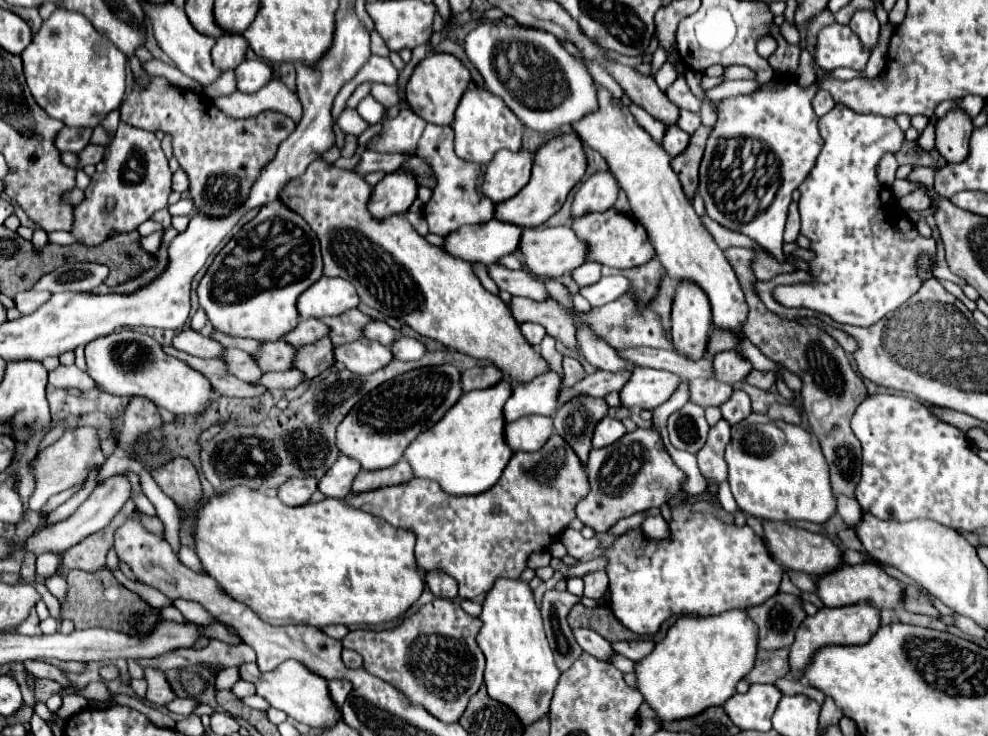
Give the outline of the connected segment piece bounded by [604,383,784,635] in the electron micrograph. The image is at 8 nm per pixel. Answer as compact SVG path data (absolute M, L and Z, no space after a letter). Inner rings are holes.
M682 383L680 391L676 391L676 395L672 395L672 399L668 399L666 403L662 403L660 407L656 407L652 411L654 413L652 423L654 423L658 435L662 437L666 453L676 463L676 467L680 467L686 475L684 483L682 483L684 499L672 507L672 519L668 521L670 535L666 539L656 541L656 539L646 537L644 531L640 527L636 527L636 529L626 531L624 535L620 535L618 537L620 541L616 541L616 545L606 549L606 553L604 553L606 575L610 579L610 609L624 627L628 627L630 631L634 631L638 635L658 633L660 625L674 615L676 617L702 617L702 615L708 617L708 615L720 615L720 613L732 611L732 609L750 609L750 607L762 605L772 595L778 593L778 587L780 587L780 581L784 575L782 565L776 563L768 555L764 541L748 525L738 527L734 523L722 523L712 513L694 511L692 505L688 503L690 497L696 497L704 491L706 479L696 465L696 455L672 447L668 441L668 431L666 431L668 417L674 411L678 411L686 401L688 401L688 387L686 387L686 383Z

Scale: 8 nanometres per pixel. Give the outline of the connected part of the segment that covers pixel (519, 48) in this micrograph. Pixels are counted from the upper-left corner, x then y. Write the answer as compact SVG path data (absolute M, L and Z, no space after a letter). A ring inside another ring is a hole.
M478 25L466 35L464 49L474 67L482 73L488 91L502 97L508 109L538 133L558 133L560 125L574 123L596 109L594 79L580 59L566 53L560 41L548 31L510 29L498 25Z

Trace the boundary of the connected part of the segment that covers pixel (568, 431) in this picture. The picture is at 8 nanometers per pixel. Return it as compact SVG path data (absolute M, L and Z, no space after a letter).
M590 395L574 397L558 407L554 419L554 431L574 449L580 463L586 465L592 449L594 427L608 413L608 403Z

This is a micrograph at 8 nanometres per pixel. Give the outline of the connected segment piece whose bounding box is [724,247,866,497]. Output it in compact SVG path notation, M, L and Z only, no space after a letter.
M730 247L724 251L726 259L736 271L736 277L744 289L746 303L750 307L748 323L744 323L744 335L746 339L756 345L768 359L776 361L790 373L798 375L802 379L802 407L806 411L806 419L810 425L810 431L818 437L822 453L830 465L830 481L834 485L834 495L844 493L848 497L854 497L856 483L860 481L860 441L850 429L850 419L856 411L856 407L866 397L866 387L860 379L860 375L852 369L844 349L820 327L816 325L798 325L796 321L784 321L778 315L772 315L756 295L752 295L752 283L756 281L750 261L754 257L752 249L744 247Z

